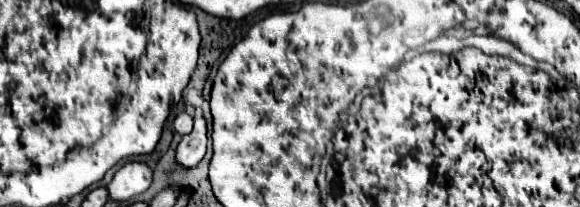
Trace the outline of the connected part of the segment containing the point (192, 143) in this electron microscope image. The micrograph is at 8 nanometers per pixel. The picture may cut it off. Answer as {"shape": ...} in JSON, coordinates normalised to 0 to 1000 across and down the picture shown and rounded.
{"shape":[[[338,560],[334,570],[334,628],[328,647],[314,657],[314,676],[307,696],[303,773],[314,802],[321,802],[321,812],[338,802],[352,763],[352,744],[355,744],[355,686],[359,686],[355,570],[352,560]]]}

